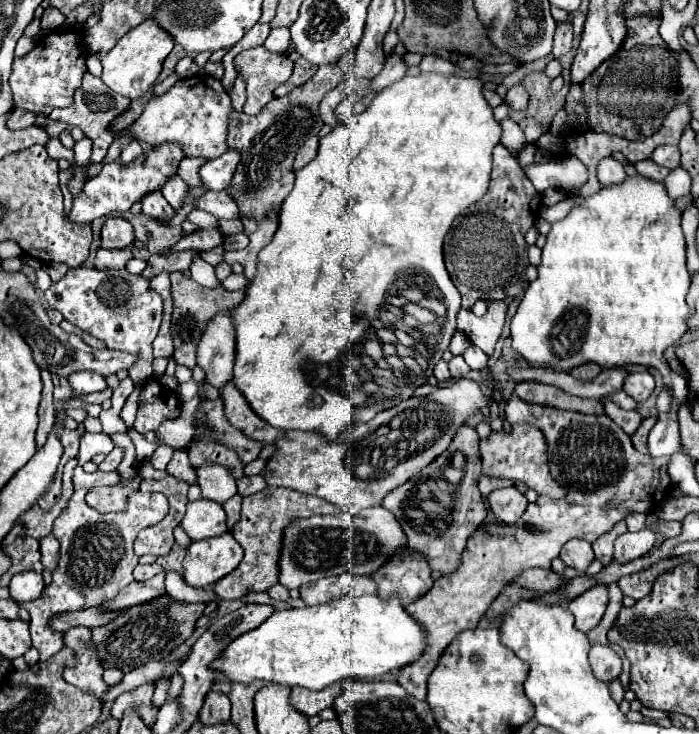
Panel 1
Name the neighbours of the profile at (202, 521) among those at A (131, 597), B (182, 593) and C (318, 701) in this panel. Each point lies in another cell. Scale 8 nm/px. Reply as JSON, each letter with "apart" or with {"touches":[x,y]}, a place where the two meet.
{"A":"apart","B":"apart","C":"apart"}

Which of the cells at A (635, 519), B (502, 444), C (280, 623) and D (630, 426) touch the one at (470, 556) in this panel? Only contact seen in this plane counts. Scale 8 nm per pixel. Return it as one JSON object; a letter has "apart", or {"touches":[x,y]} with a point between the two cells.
{"A":{"touches":[634,511]},"B":{"touches":[545,446]},"C":{"touches":[426,637]},"D":{"touches":[617,425]}}

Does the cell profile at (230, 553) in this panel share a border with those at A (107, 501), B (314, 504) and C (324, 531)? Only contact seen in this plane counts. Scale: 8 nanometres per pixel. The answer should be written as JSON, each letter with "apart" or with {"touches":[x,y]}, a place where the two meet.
{"A":"apart","B":{"touches":[239,561]},"C":"apart"}

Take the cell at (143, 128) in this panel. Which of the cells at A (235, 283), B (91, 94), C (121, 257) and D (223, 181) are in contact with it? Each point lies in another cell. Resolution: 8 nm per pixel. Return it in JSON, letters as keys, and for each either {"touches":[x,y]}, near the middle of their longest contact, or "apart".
{"A":"apart","B":{"touches":[109,147]},"C":"apart","D":{"touches":[216,157]}}

